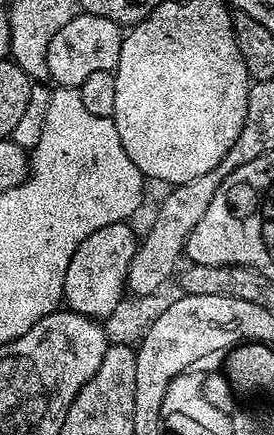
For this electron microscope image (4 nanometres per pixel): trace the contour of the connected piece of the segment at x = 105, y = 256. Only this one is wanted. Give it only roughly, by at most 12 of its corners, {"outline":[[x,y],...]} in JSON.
{"outline":[[89,233],[65,269],[63,303],[96,321],[122,302],[137,238]]}

